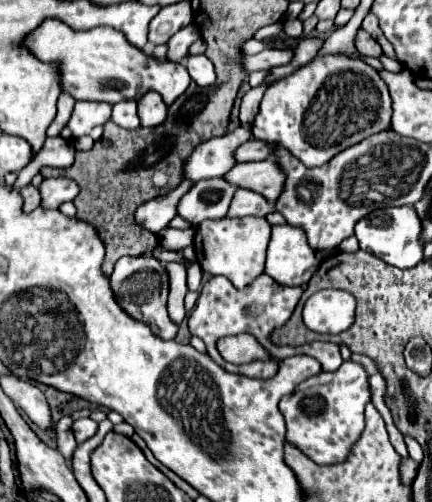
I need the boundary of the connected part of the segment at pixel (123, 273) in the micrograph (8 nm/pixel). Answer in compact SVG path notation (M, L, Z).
M124 256L116 262L116 268L110 276L110 286L118 304L136 320L142 320L150 330L162 340L174 340L178 334L178 324L168 318L166 298L168 298L168 274L164 266L154 256Z

